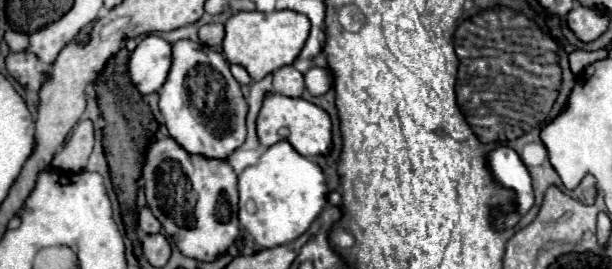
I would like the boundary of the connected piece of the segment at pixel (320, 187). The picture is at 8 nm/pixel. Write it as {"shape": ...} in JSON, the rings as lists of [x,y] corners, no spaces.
{"shape":[[[280,140],[266,148],[260,154],[258,164],[248,166],[238,176],[238,192],[240,224],[254,238],[258,248],[274,248],[294,242],[324,210],[328,196],[322,168],[314,160],[298,154],[286,140]]]}

